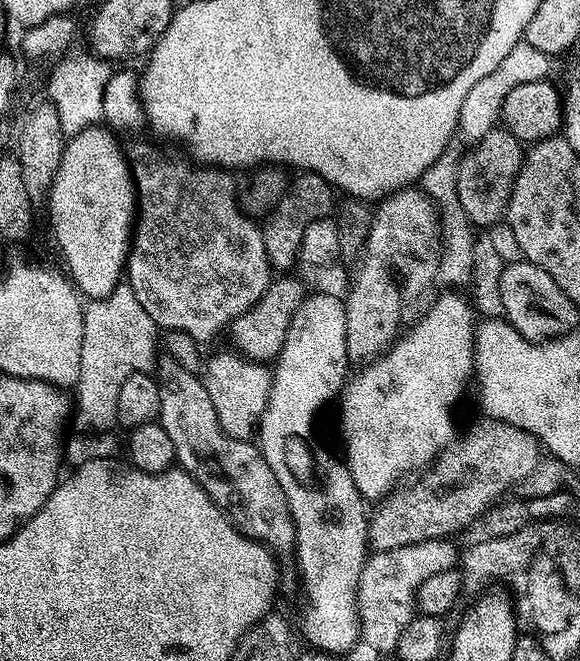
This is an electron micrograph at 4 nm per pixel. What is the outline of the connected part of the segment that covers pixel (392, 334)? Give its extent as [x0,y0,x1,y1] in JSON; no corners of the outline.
[343,187,441,365]

